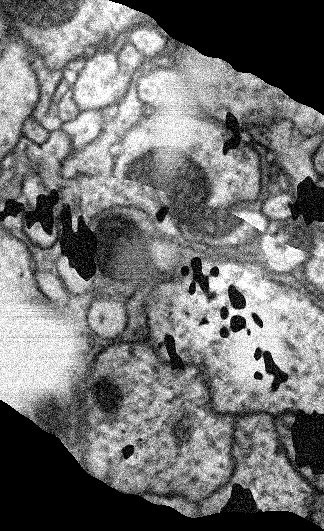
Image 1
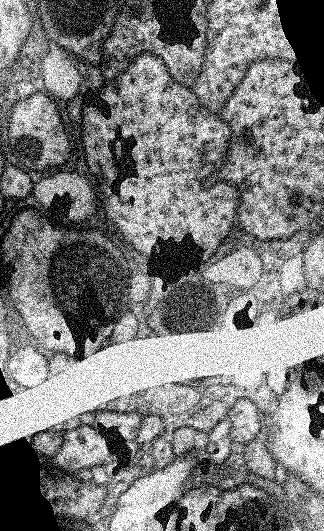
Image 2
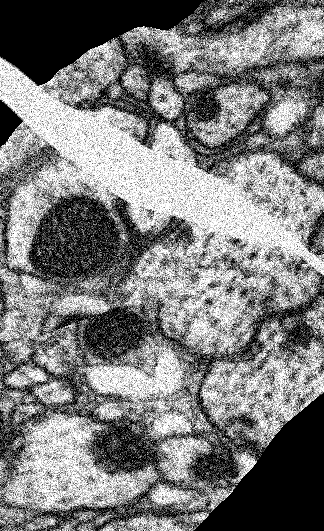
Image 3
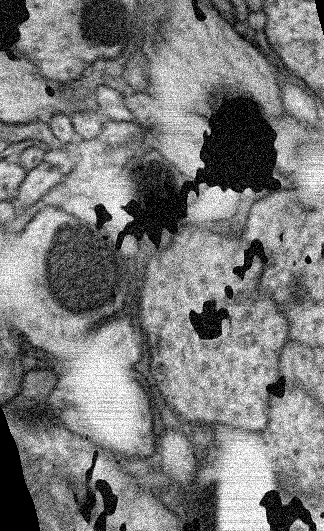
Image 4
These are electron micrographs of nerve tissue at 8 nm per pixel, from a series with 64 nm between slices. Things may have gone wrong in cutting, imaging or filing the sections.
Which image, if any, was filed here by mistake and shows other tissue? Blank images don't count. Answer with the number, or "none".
none

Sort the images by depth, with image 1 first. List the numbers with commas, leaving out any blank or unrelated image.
1, 2, 4, 3

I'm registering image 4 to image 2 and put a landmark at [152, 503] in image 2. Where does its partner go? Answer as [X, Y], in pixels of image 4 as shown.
[26, 93]

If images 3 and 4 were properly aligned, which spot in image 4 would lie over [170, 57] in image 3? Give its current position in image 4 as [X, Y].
[48, 429]

